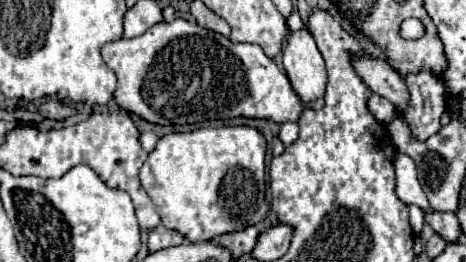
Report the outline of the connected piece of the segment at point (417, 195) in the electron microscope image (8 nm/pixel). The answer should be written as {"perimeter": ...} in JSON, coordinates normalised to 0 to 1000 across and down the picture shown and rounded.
{"perimeter":[[[852,580],[843,634],[848,634],[848,664],[852,664],[852,748],[869,779],[891,779],[903,802],[921,802],[916,748],[912,748],[912,733],[895,687],[891,618],[882,603],[873,603],[873,588]]]}

